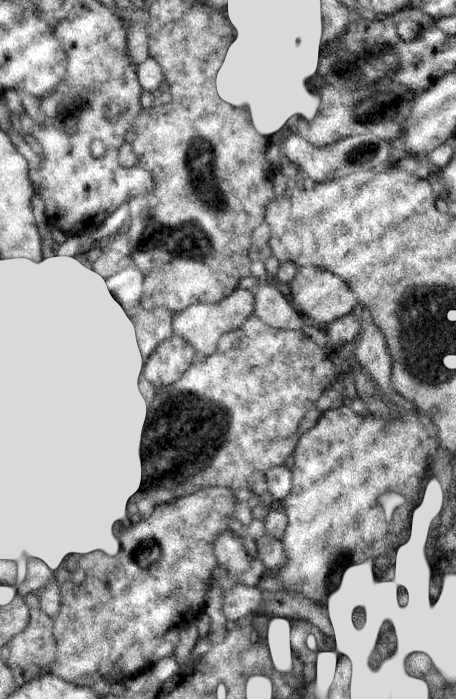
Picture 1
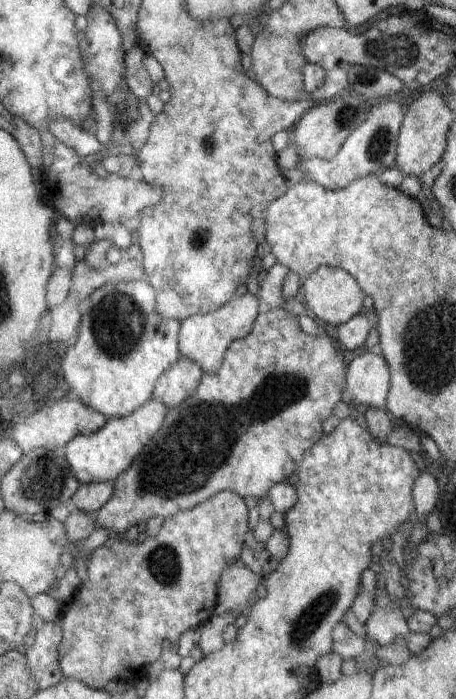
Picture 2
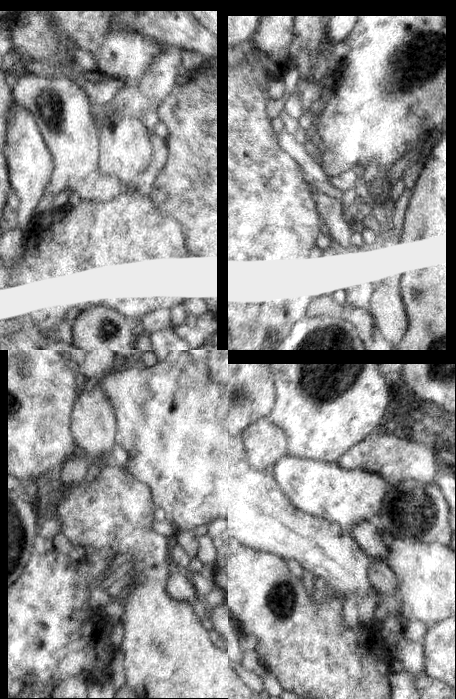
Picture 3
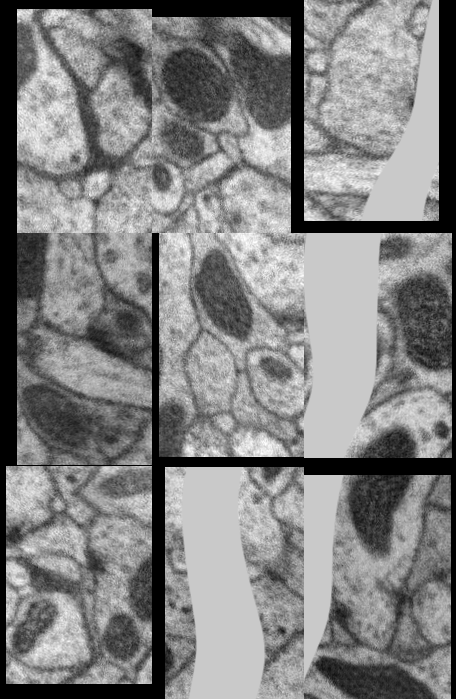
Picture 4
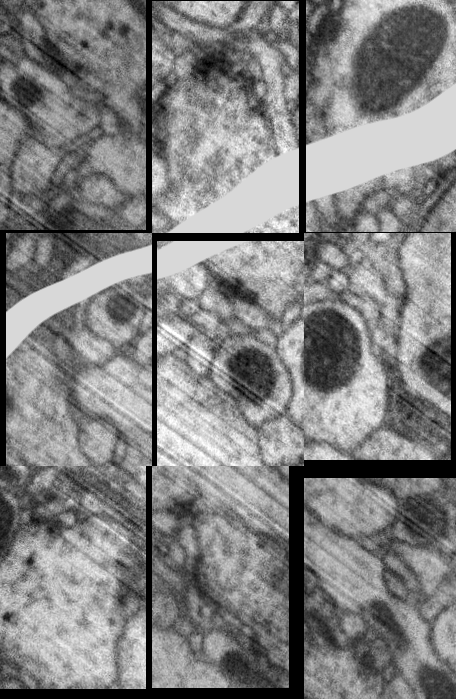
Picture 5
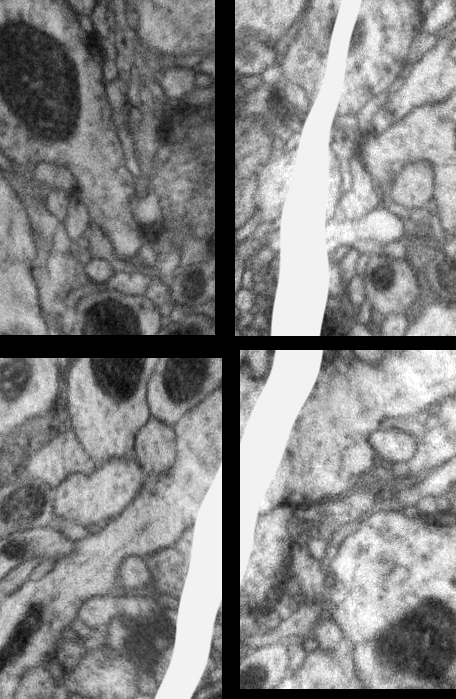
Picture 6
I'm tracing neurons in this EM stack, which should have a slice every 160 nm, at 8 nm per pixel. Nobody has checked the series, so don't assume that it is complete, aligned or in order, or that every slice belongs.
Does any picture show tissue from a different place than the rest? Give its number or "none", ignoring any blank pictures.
4

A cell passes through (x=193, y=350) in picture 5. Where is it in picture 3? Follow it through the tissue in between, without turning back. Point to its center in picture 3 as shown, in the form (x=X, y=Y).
(x=171, y=349)

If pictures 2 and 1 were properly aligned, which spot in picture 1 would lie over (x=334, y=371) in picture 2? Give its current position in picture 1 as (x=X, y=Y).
(x=337, y=369)

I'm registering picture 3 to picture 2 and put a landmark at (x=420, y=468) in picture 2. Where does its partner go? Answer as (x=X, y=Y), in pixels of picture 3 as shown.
(x=49, y=492)

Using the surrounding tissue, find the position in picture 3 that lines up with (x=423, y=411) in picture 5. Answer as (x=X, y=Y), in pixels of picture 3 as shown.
(x=417, y=420)

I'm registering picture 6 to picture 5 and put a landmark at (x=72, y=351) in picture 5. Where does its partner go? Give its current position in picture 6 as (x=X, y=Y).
(x=413, y=318)

